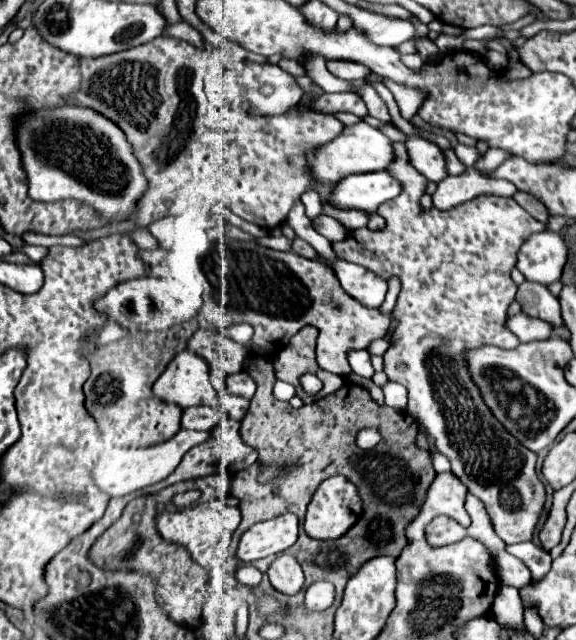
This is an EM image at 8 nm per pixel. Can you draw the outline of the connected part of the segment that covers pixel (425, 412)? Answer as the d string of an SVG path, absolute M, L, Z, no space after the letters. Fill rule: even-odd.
M395 144L395 154L397 158L389 166L389 172L403 184L403 192L397 198L381 204L381 208L377 210L377 214L387 220L387 228L379 232L367 228L349 232L349 236L343 242L333 244L333 250L339 258L369 268L371 272L385 280L389 280L391 276L399 276L401 292L397 298L397 306L393 310L397 330L393 330L391 334L391 348L383 354L383 372L391 382L399 382L409 390L407 412L421 426L425 426L425 430L431 436L435 436L439 452L445 454L451 462L451 472L471 492L467 494L465 502L465 510L471 516L471 526L467 528L467 534L481 540L491 550L499 566L498 578L501 578L503 584L523 588L531 582L531 572L521 560L505 551L505 544L531 540L545 504L545 486L539 482L535 474L537 454L527 450L515 436L505 432L505 426L489 412L487 404L483 404L479 388L477 384L473 384L473 378L469 376L465 352L469 348L479 348L487 344L507 350L519 346L517 336L505 328L507 308L515 300L517 292L517 286L511 280L509 272L517 264L517 252L521 244L529 238L529 234L543 230L545 224L533 220L513 198L505 200L499 196L477 196L465 204L455 206L453 210L443 212L431 208L425 212L419 206L419 198L425 192L427 178L421 172L417 172L409 162L405 144Z

